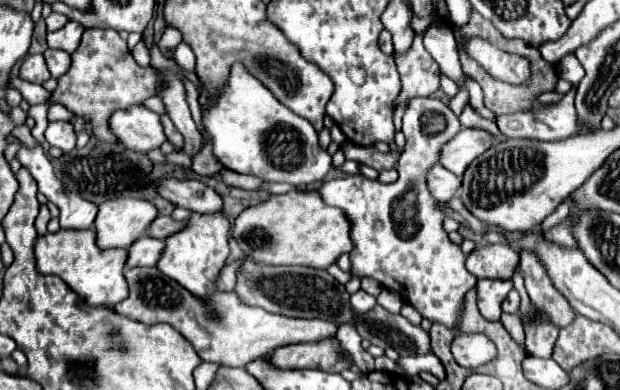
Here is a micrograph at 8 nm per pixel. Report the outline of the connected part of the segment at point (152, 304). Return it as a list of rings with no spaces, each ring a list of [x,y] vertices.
[[[135,267],[127,269],[125,273],[131,293],[113,309],[147,325],[169,323],[195,347],[203,361],[227,367],[245,367],[249,361],[265,357],[283,345],[333,339],[339,329],[339,323],[335,321],[291,319],[269,313],[261,307],[245,305],[235,291],[223,291],[213,295],[211,301],[199,301],[181,285],[177,285],[177,281],[165,277],[157,267]]]

